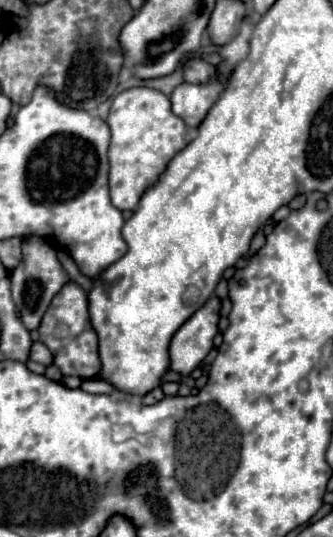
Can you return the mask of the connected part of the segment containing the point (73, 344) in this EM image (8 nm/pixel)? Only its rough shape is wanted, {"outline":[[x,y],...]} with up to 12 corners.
{"outline":[[67,282],[39,340],[65,376],[99,374],[87,292]]}

